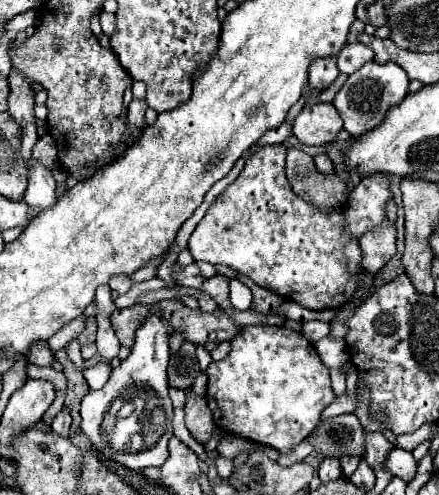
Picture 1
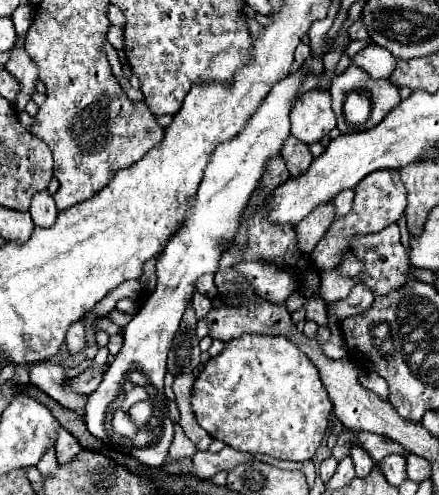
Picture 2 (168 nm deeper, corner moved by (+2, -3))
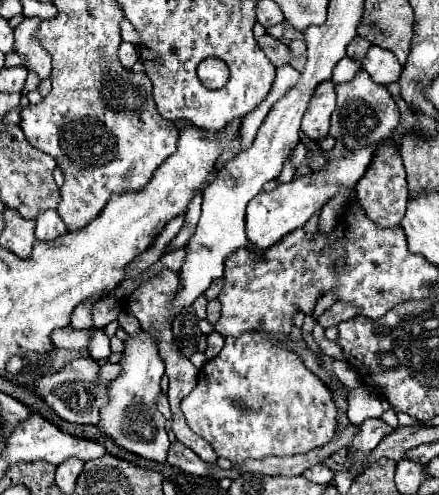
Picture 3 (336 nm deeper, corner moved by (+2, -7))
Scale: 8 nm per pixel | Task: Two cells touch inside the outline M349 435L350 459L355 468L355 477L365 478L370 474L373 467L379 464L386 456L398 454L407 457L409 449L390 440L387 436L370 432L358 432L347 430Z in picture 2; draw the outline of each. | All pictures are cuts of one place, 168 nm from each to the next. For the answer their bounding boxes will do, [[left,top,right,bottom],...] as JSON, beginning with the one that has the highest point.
[[347,429,410,464],[349,444,376,478]]

